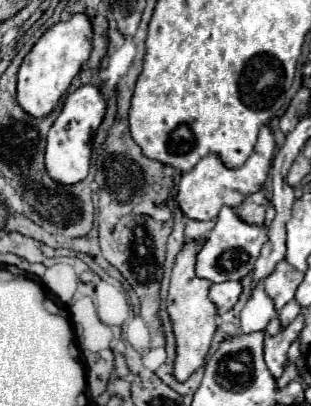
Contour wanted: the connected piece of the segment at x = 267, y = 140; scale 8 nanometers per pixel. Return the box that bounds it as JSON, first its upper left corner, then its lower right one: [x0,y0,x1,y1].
[176,127,274,221]

